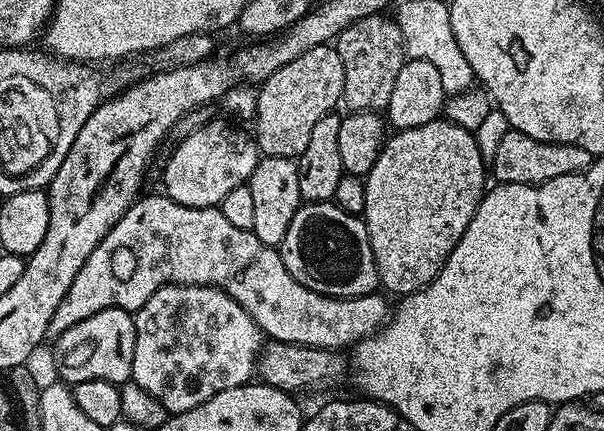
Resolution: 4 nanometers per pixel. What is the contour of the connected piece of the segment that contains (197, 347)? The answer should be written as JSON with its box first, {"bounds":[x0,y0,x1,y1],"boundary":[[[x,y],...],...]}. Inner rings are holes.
{"bounds":[131,283,266,415],"boundary":[[[171,283],[158,289],[154,293],[154,297],[150,297],[150,301],[146,301],[146,305],[142,305],[139,311],[135,312],[134,318],[136,320],[136,340],[134,341],[134,365],[132,366],[131,382],[145,390],[150,397],[156,398],[168,413],[173,415],[186,413],[190,409],[210,401],[210,397],[214,397],[214,393],[222,393],[226,389],[234,389],[241,387],[244,383],[253,382],[254,376],[257,374],[260,357],[266,346],[266,336],[250,317],[250,313],[246,313],[246,309],[242,309],[242,305],[238,305],[238,301],[234,301],[234,297],[227,295],[221,287],[199,287],[198,285]]]}

